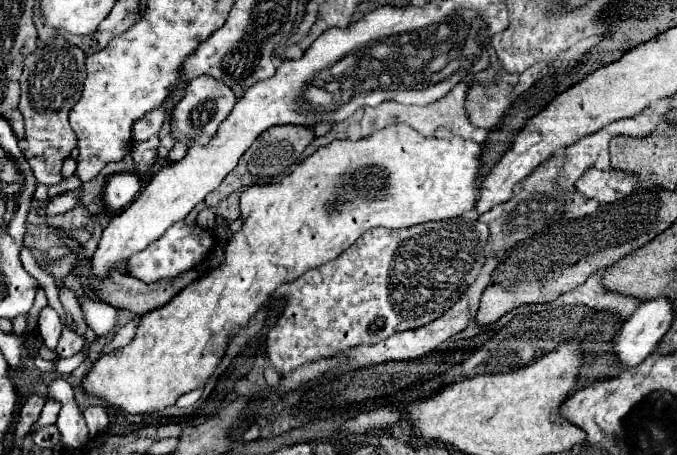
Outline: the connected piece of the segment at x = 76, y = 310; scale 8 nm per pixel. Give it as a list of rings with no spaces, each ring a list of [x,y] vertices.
[[[66,287],[60,289],[60,301],[62,301],[66,313],[70,313],[72,319],[74,319],[74,321],[78,323],[78,327],[80,327],[80,325],[82,325],[82,313],[80,313],[80,303],[78,303],[74,291],[72,291],[72,289],[66,289]]]

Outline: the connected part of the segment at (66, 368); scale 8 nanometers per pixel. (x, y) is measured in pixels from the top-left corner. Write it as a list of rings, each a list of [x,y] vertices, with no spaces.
[[[78,353],[78,355],[74,355],[74,357],[68,357],[68,359],[60,359],[58,363],[56,363],[56,371],[58,373],[72,373],[80,363],[84,361],[84,357],[82,357],[82,353]]]

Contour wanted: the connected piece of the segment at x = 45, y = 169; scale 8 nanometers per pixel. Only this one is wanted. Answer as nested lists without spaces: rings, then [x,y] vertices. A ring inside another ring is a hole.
[[[62,37],[52,39],[52,43],[48,45],[40,45],[36,53],[28,55],[24,61],[24,71],[20,77],[22,97],[18,109],[24,115],[26,127],[24,153],[34,169],[38,183],[60,183],[62,161],[76,149],[76,133],[72,133],[72,127],[68,123],[68,111],[80,99],[84,79],[86,69],[82,49],[68,45]]]

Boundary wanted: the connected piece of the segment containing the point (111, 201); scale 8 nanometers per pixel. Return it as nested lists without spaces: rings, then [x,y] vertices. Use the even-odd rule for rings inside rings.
[[[116,173],[108,179],[104,189],[104,203],[108,211],[118,211],[132,203],[140,191],[140,177],[136,173]]]

